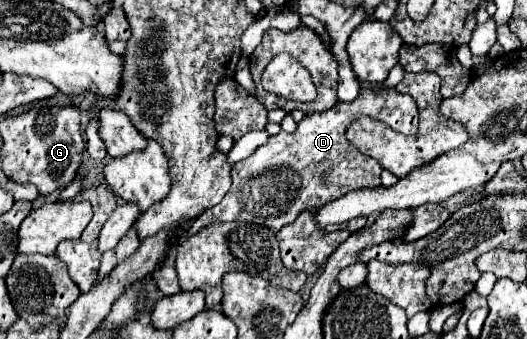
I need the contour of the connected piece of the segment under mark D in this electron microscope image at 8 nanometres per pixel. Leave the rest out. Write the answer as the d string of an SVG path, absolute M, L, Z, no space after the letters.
M389 88L389 90L361 90L361 94L353 102L337 102L327 112L315 112L315 114L305 116L297 124L297 130L293 134L285 134L281 130L279 134L271 136L267 144L257 148L249 158L233 164L231 190L225 194L225 198L217 206L205 210L199 218L195 218L185 236L195 234L195 232L199 232L201 228L205 228L209 224L231 222L231 220L265 224L265 226L269 226L271 230L277 232L283 226L291 224L299 216L299 212L305 210L305 208L321 208L321 206L325 206L325 202L333 202L333 200L345 196L349 190L361 190L361 188L379 186L381 184L379 174L383 170L379 166L379 162L371 157L364 156L345 138L347 126L359 116L379 118L381 122L385 122L387 126L391 126L393 130L397 130L401 134L417 134L417 104L413 102L411 96L399 94L393 88Z

